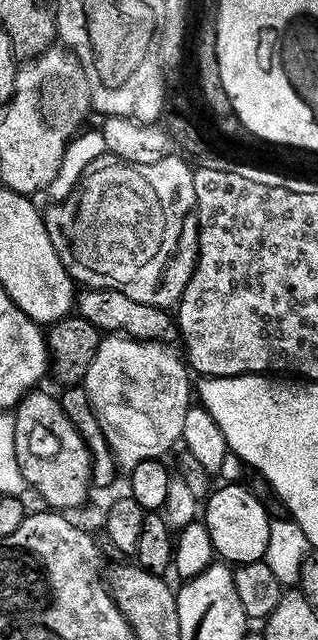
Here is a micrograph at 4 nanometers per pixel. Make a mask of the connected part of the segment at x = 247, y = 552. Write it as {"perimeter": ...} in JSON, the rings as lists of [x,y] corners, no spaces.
{"perimeter":[[[223,483],[220,486],[220,489],[219,486],[212,488],[201,513],[209,531],[209,539],[213,539],[216,554],[224,562],[235,567],[264,560],[272,514],[267,514],[266,507],[243,486],[243,483]]]}

